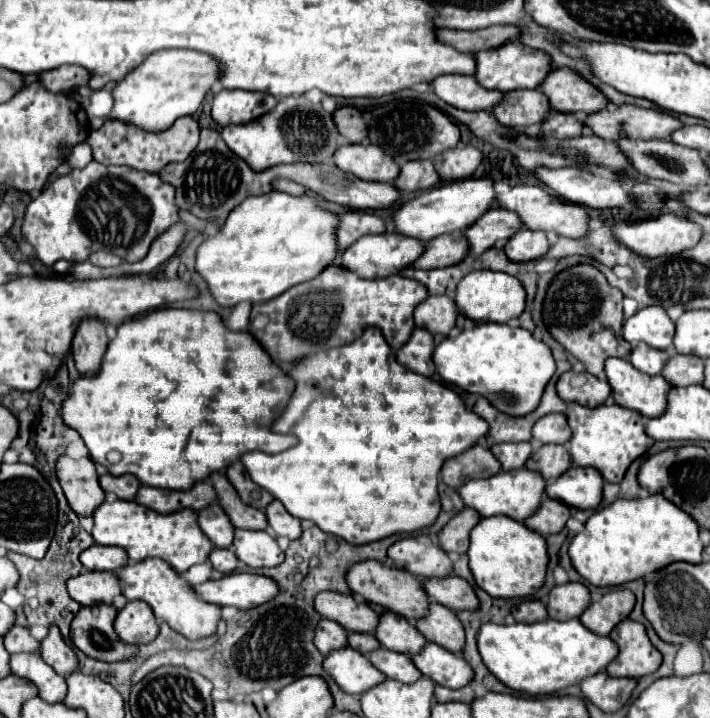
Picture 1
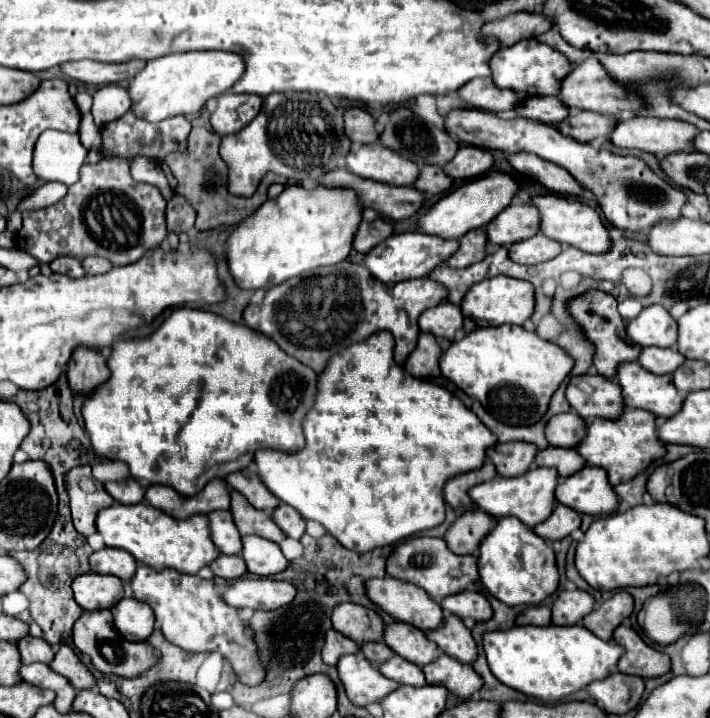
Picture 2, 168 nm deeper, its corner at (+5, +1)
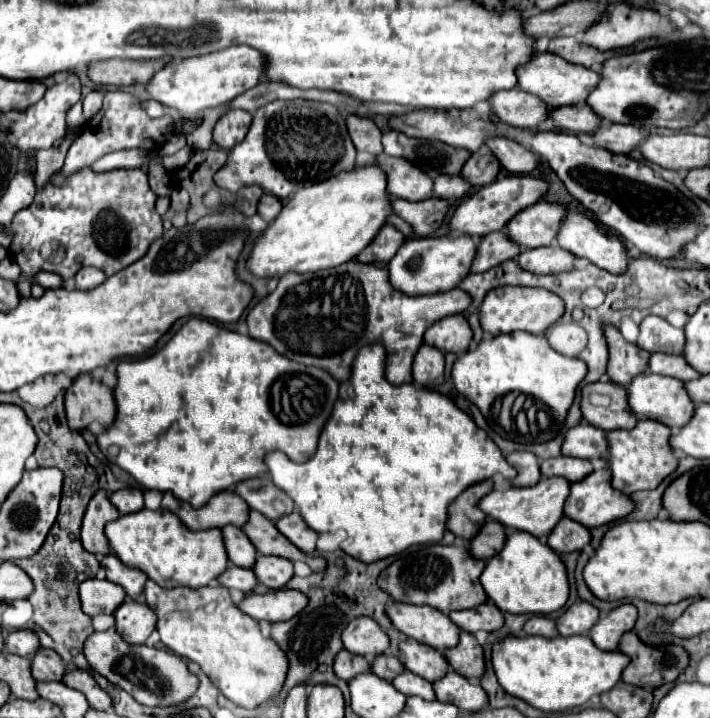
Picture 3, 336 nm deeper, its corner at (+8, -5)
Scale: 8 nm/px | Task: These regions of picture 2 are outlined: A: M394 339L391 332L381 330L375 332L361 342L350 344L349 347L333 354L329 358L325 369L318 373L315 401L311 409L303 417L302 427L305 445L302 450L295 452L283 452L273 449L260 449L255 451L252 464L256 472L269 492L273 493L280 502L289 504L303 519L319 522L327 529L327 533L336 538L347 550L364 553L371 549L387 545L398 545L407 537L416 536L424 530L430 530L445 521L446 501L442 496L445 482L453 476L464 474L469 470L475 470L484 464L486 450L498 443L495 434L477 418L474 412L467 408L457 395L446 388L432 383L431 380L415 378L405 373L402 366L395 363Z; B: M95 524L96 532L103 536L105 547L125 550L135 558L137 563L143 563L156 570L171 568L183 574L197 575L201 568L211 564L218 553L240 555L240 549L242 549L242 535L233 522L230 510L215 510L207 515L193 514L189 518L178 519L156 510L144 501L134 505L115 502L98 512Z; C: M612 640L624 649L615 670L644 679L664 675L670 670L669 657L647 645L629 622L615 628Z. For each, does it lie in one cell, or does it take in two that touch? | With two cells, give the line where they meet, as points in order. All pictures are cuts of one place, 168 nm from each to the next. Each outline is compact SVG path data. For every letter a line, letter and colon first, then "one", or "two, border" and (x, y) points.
A: one
B: two, border (207, 515), (207, 528), (210, 532), (210, 540), (218, 552)
C: one

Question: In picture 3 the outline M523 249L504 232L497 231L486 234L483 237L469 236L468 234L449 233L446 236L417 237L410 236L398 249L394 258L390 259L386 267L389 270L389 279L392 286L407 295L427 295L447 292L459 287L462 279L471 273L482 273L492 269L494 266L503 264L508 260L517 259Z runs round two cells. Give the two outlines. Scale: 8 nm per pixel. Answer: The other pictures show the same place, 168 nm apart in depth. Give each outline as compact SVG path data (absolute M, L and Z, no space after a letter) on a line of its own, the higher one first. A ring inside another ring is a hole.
M504 232L486 234L480 238L471 273L482 273L503 262L517 259L521 252L523 249Z
M449 233L446 236L438 237L433 237L432 235L417 237L412 235L404 241L394 258L390 259L390 263L386 265L387 270L389 270L390 283L397 290L407 295L437 294L453 290L459 287L465 276L471 274L472 261L474 261L478 251L479 243L479 237L469 236L468 234Z

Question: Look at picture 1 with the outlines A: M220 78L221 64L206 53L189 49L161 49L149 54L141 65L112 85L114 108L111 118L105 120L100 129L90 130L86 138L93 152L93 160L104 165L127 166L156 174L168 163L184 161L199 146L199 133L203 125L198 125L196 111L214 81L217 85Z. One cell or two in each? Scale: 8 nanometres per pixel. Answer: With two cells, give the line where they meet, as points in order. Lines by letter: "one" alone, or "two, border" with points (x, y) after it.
A: two, border (195, 115), (180, 116), (167, 128), (153, 132), (144, 130), (125, 120), (110, 119)

